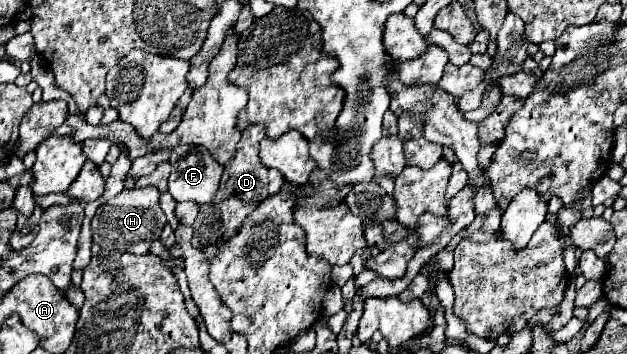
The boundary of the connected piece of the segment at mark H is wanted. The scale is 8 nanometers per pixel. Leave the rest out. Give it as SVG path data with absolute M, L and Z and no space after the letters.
M152 185L144 189L124 189L118 197L110 199L110 203L102 205L92 219L92 241L104 249L128 251L136 255L146 255L150 251L152 241L156 241L166 225L166 215L158 203L160 191Z

